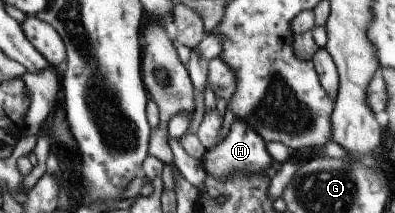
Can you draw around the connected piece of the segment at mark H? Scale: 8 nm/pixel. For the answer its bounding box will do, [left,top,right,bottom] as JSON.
[202,118,272,179]

